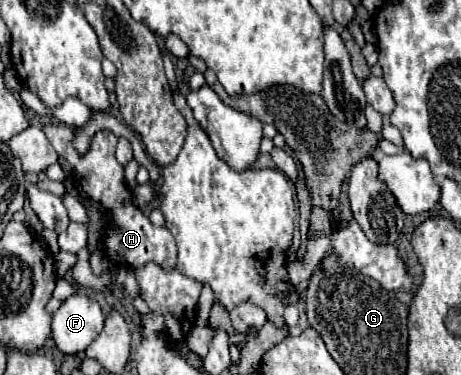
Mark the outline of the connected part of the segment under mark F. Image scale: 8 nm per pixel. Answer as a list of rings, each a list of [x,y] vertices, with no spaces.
[[[73,294],[53,314],[53,340],[63,354],[83,352],[103,330],[103,322],[105,312],[97,300],[87,294]]]

